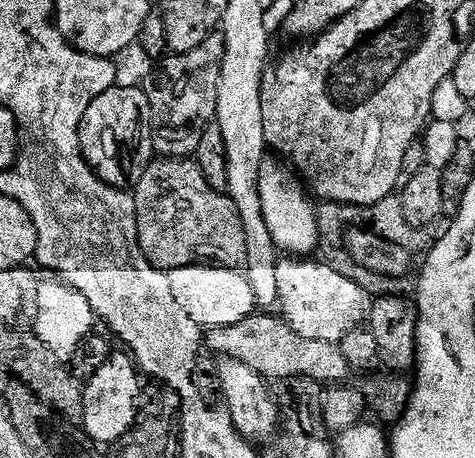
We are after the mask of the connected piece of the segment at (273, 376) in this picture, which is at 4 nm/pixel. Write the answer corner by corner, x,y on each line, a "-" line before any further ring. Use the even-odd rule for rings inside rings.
253,314
242,322
226,328
210,328
206,332
206,348
217,352
217,357
242,362
254,374
269,382
290,378
310,378
321,386
340,386
353,371
346,362
339,344
317,342
314,338
302,338
289,324
274,314

